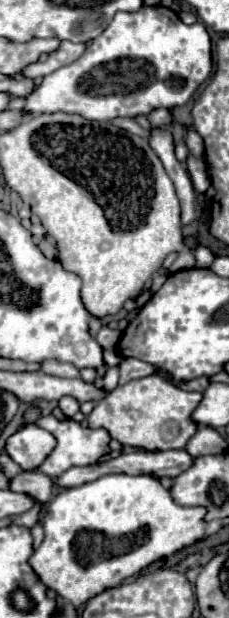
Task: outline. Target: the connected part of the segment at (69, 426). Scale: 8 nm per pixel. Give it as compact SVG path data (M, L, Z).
M43 416L37 420L37 426L41 426L43 430L51 432L55 438L57 438L57 446L53 448L53 452L43 460L43 464L31 472L43 472L47 474L49 478L57 478L59 474L63 474L65 470L69 470L71 466L87 466L87 464L95 464L99 462L101 456L109 454L109 442L111 442L111 436L105 428L97 428L97 430L91 430L91 428L83 428L79 422L73 422L73 420L57 420L55 416Z

